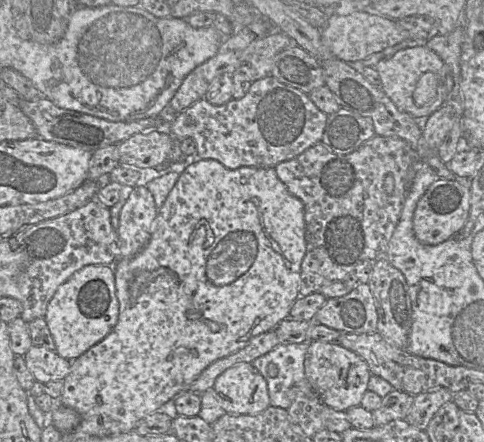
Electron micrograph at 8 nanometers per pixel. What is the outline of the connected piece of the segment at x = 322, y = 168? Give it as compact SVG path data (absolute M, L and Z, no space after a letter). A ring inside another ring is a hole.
M374 135L349 154L334 153L324 144L319 142L293 159L281 162L274 167L276 175L280 181L286 186L287 190L292 195L301 200L304 206L306 252L301 263L299 297L306 297L315 292L320 292L324 286L336 281L343 281L344 278L350 272L354 272L357 265L364 260L379 259L381 257L386 258L389 240L391 239L394 229L398 223L408 190L408 170L412 167L412 163L415 159L417 159L417 152L405 140L398 137ZM387 175L392 175L394 178L394 190L392 194L387 194L383 189L384 178Z

